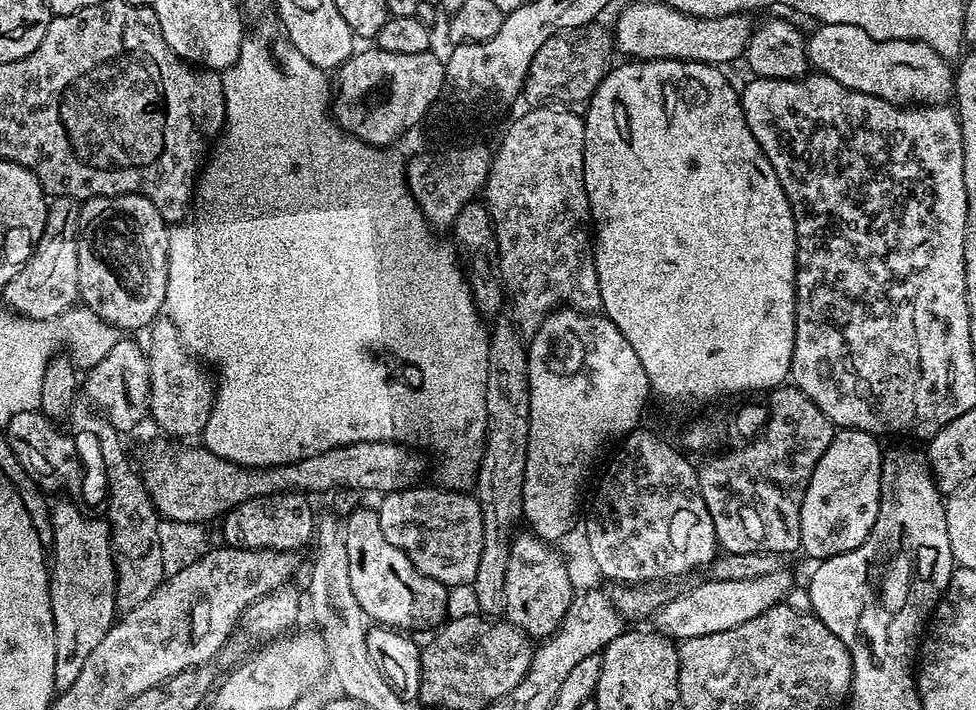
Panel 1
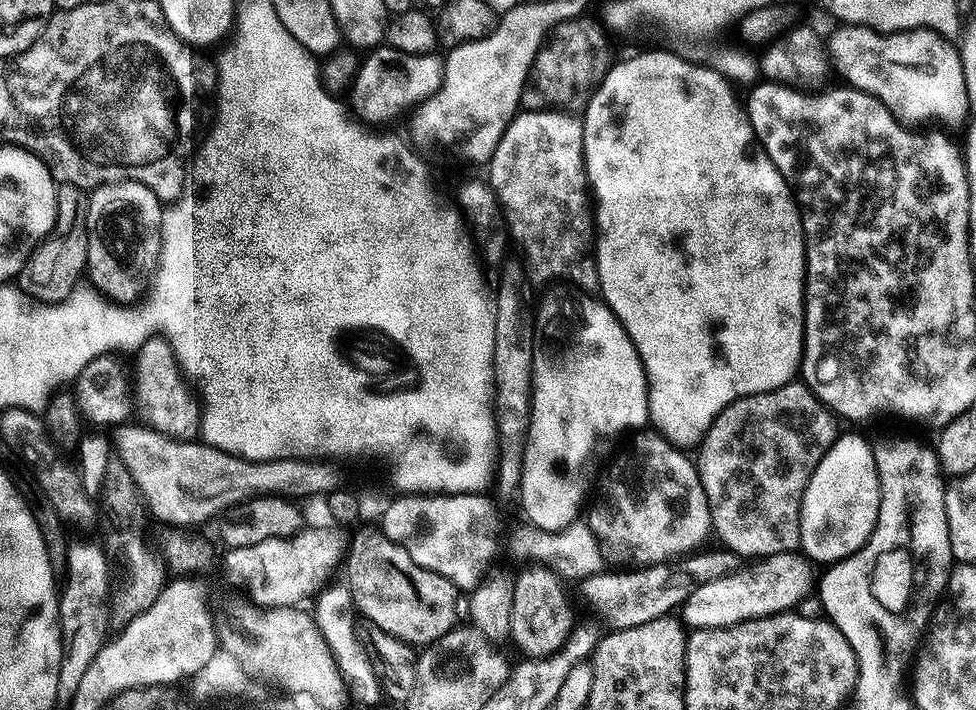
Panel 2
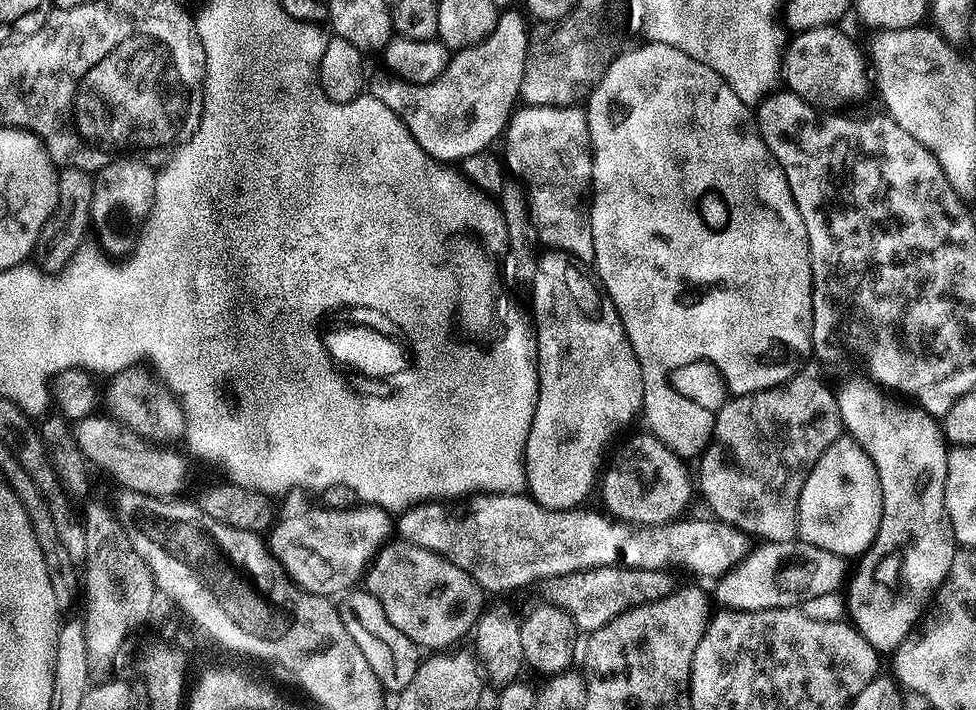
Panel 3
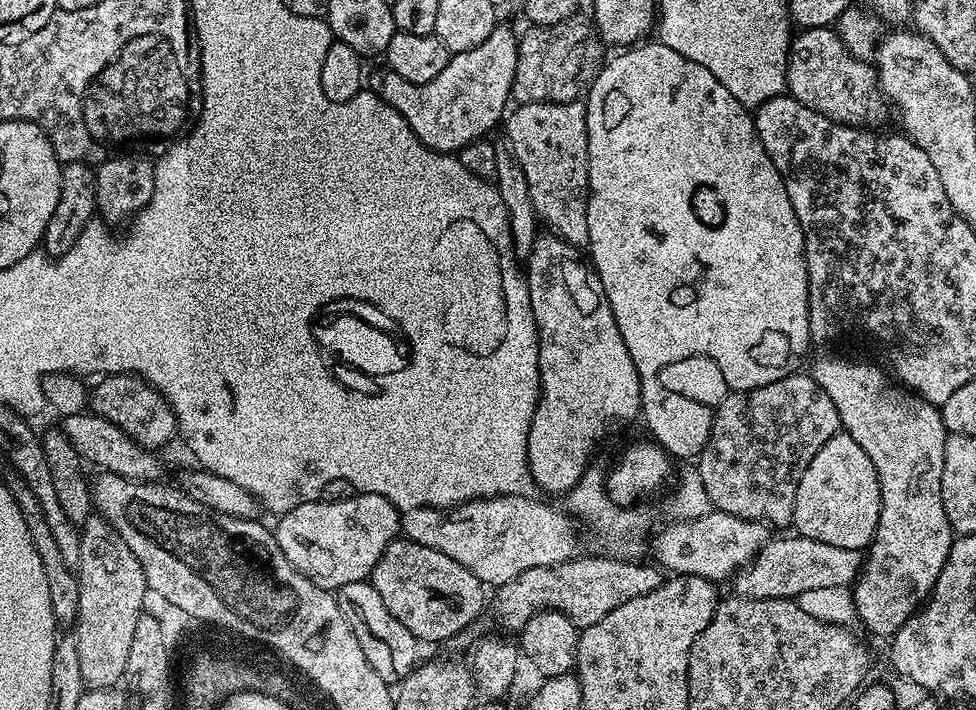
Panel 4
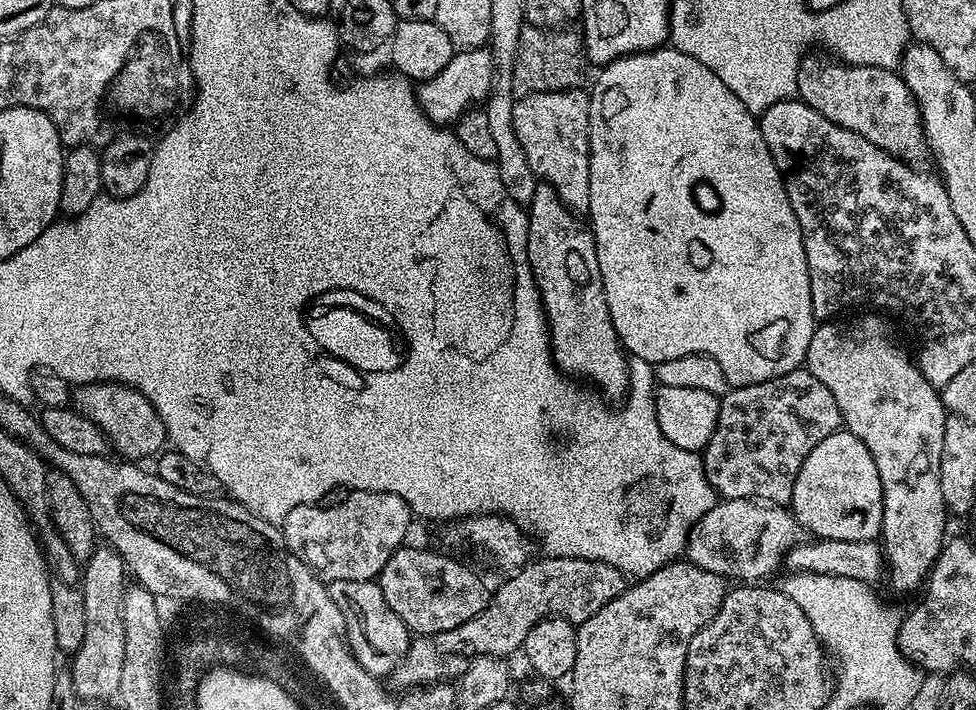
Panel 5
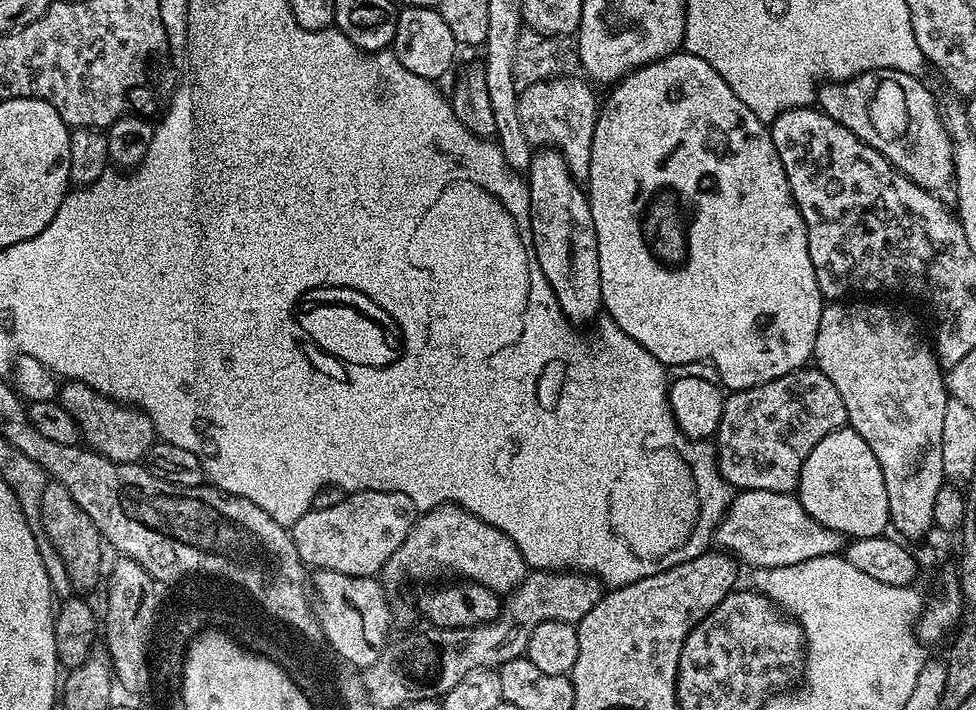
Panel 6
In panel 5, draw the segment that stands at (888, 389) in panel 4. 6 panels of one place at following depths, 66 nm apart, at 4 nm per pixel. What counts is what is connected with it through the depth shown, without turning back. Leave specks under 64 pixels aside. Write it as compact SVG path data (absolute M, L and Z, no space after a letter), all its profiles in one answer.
M860 314L857 320L852 320L849 324L840 324L844 322L820 322L817 323L814 334L810 338L810 346L804 355L804 364L830 394L834 394L834 402L838 402L840 419L843 427L847 431L853 432L855 436L864 443L866 450L870 450L870 458L874 458L874 466L878 466L878 478L882 482L882 526L880 527L880 536L882 537L882 547L884 549L884 558L886 561L886 581L896 592L912 592L921 587L927 581L929 572L932 571L934 562L938 558L941 548L944 546L946 533L944 533L944 523L950 520L950 513L944 507L942 498L942 482L938 482L940 473L940 463L942 462L942 434L946 434L946 422L949 415L944 411L944 403L940 397L938 389L930 383L929 380L920 372L920 366L911 355L907 356L902 349L896 348L892 341L892 336L888 333L889 321L880 314Z

